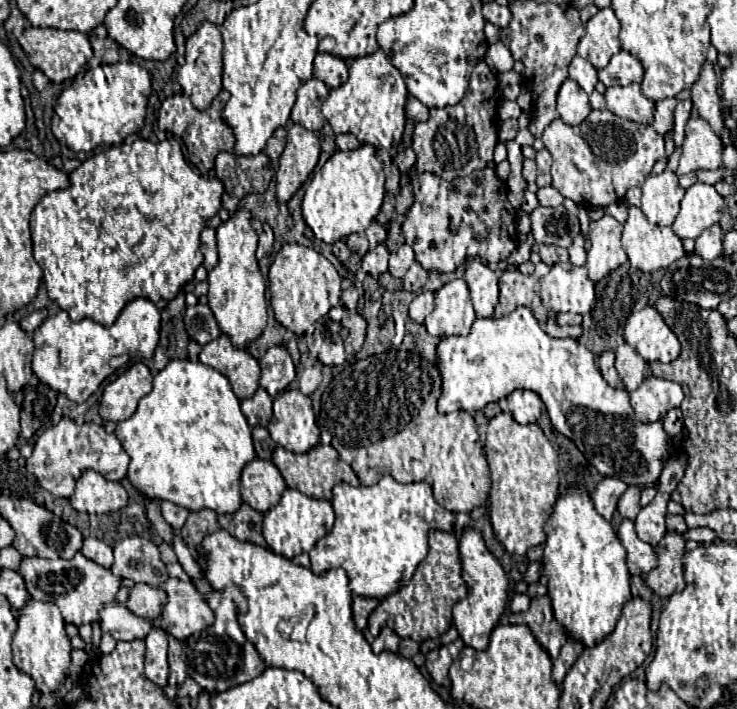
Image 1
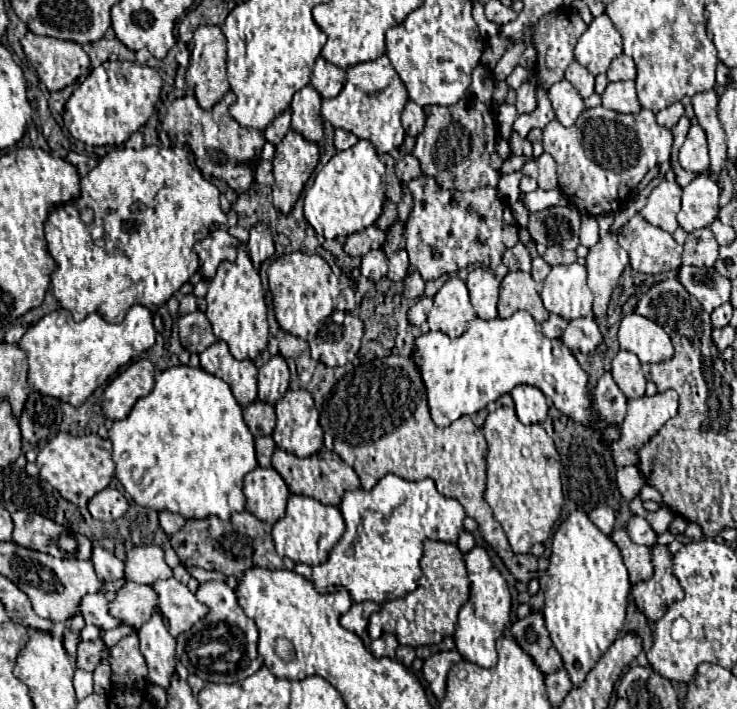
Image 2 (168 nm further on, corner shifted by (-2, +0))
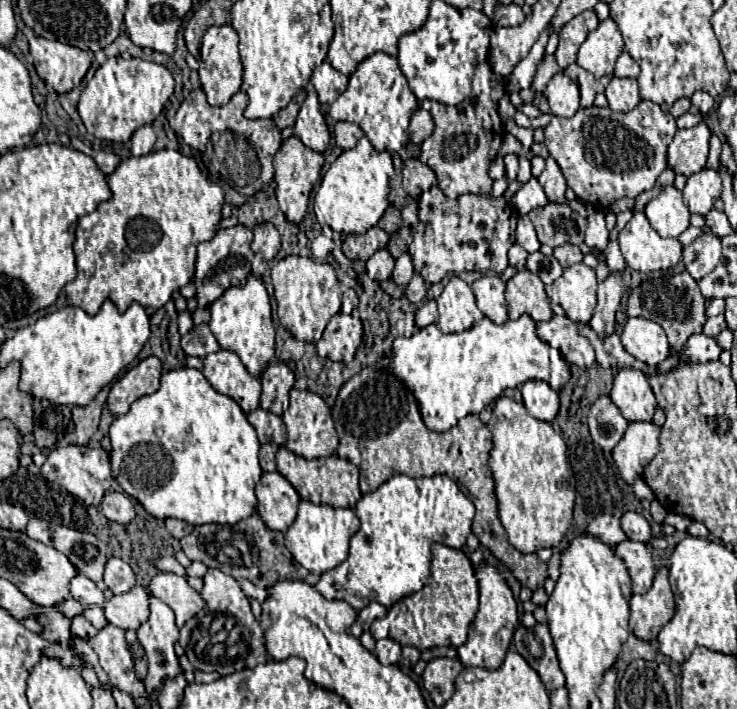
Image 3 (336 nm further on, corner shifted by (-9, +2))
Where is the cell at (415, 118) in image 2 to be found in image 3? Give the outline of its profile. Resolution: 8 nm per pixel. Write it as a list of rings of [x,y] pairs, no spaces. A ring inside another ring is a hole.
[[[418,108],[410,120],[410,128],[408,128],[410,140],[414,144],[422,144],[432,134],[432,130],[434,130],[434,122],[432,122],[430,112],[424,108]]]

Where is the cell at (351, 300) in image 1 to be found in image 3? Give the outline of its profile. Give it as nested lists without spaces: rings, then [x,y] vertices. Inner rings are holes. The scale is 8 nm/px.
[[[352,288],[348,289],[343,295],[341,313],[351,314],[358,304],[359,298],[355,290]]]

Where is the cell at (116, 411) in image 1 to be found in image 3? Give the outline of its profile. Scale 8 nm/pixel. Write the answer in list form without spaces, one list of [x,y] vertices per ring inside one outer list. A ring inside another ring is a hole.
[[[156,356],[140,360],[122,378],[116,380],[108,394],[108,408],[114,416],[122,416],[130,410],[130,404],[146,394],[154,394],[160,386],[162,362]]]

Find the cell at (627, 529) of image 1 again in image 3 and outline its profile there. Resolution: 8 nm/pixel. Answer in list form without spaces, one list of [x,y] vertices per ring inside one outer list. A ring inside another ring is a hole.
[[[624,540],[616,546],[616,554],[624,560],[630,578],[632,578],[632,590],[638,594],[644,594],[650,590],[654,574],[656,574],[656,566],[650,554],[650,548],[642,542],[634,542],[634,540]]]

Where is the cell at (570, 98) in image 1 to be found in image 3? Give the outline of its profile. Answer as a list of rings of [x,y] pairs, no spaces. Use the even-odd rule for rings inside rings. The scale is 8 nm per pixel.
[[[556,74],[546,90],[544,90],[548,104],[550,104],[550,112],[554,116],[562,116],[562,118],[572,118],[582,106],[580,106],[580,90],[576,86],[574,80],[570,80],[566,74]]]

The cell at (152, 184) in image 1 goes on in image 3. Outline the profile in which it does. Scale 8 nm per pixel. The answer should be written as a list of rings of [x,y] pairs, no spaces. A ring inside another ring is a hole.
[[[178,150],[130,156],[120,162],[106,182],[112,190],[112,198],[102,202],[96,212],[78,218],[74,242],[78,276],[64,286],[68,302],[90,316],[98,312],[104,300],[112,300],[120,314],[124,314],[132,302],[144,308],[162,308],[176,290],[184,288],[194,278],[196,246],[216,234],[218,222],[222,220],[224,190],[200,172],[194,158]]]

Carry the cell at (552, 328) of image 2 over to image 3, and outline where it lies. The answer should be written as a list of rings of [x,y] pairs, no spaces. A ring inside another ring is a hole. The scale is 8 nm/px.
[[[554,316],[546,322],[538,322],[536,330],[544,342],[562,352],[568,364],[588,368],[594,362],[594,348],[588,338],[580,336],[574,322],[566,316]]]

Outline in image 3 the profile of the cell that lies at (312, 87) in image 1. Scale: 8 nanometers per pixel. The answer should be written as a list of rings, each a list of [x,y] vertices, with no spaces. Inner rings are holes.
[[[308,88],[306,100],[298,112],[296,118],[296,136],[312,150],[324,152],[324,148],[330,142],[330,132],[324,120],[324,114],[320,110],[320,102],[318,102],[318,94],[314,92],[314,88]]]

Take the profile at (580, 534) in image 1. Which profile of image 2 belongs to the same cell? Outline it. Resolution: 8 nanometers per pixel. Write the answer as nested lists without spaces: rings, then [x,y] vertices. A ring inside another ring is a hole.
[[[581,510],[573,512],[557,528],[547,574],[549,584],[543,606],[545,626],[553,646],[561,654],[563,668],[567,670],[573,688],[579,688],[587,672],[619,638],[631,592],[629,574],[619,548]]]

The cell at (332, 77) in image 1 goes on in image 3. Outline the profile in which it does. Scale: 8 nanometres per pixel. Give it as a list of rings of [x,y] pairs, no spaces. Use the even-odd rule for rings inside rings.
[[[322,62],[314,68],[314,74],[310,78],[314,90],[318,92],[318,98],[322,104],[332,104],[348,86],[348,76],[338,72],[330,62]]]

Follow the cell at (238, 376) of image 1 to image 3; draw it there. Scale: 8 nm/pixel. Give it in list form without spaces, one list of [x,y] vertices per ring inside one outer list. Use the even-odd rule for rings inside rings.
[[[218,350],[204,358],[206,380],[222,394],[234,398],[244,412],[256,410],[260,406],[262,384],[258,376],[252,376],[238,354],[232,350]]]

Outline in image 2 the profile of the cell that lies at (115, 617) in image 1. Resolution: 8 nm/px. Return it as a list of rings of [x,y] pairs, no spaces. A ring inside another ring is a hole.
[[[85,594],[77,606],[77,612],[87,624],[93,624],[101,630],[111,630],[121,624],[117,618],[109,616],[109,602],[103,594]]]

